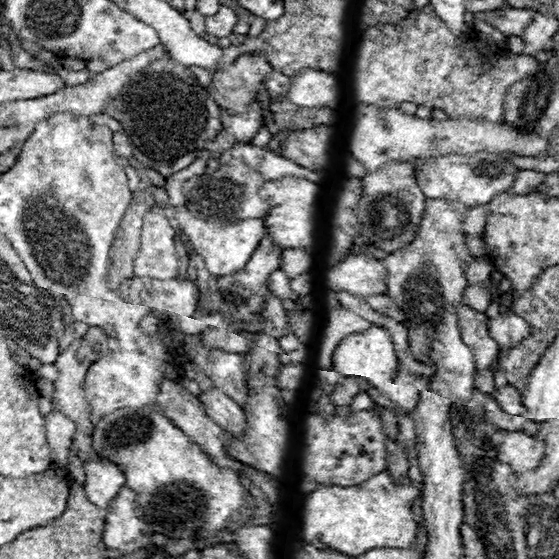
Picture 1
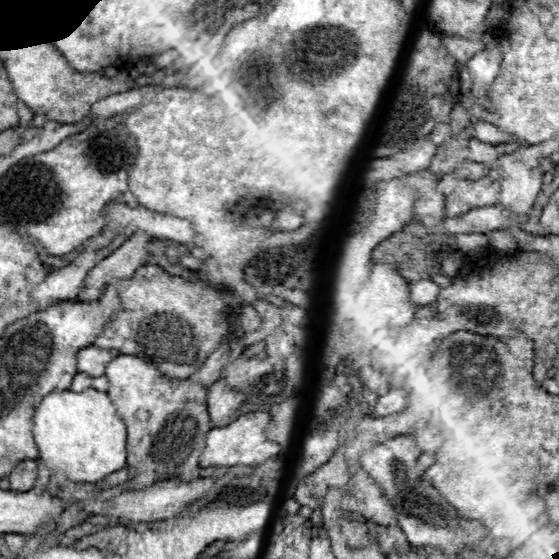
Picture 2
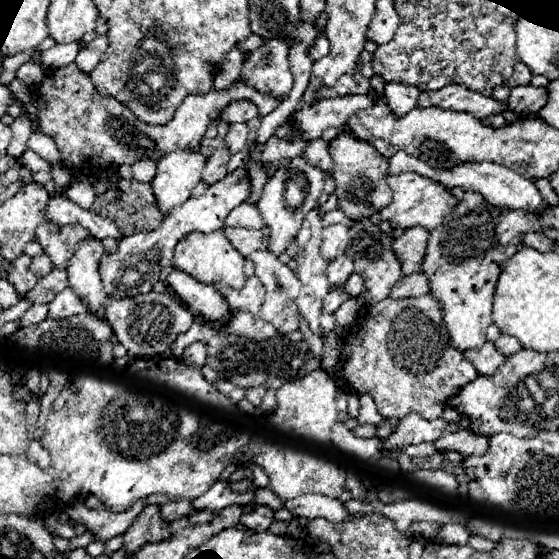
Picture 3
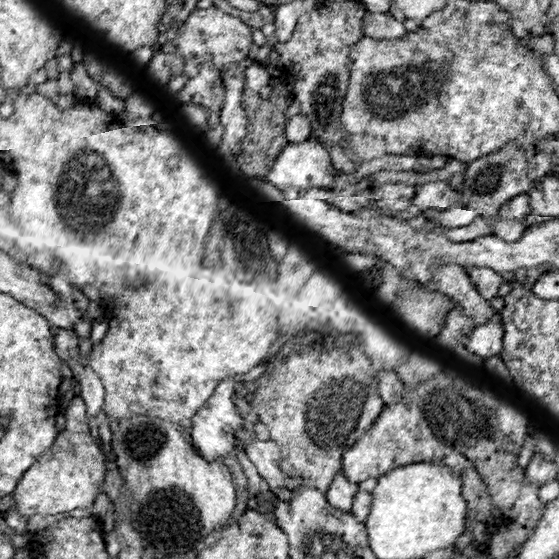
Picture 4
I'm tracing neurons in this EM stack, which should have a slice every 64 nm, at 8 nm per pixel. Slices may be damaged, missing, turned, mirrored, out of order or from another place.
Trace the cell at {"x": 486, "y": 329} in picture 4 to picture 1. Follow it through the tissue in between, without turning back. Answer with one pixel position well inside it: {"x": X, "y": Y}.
{"x": 507, "y": 330}

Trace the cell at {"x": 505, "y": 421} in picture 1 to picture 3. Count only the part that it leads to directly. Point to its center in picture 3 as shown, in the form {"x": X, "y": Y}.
{"x": 524, "y": 101}

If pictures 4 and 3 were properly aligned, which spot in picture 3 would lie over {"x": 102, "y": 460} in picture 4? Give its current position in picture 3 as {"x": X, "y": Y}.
{"x": 377, "y": 517}

